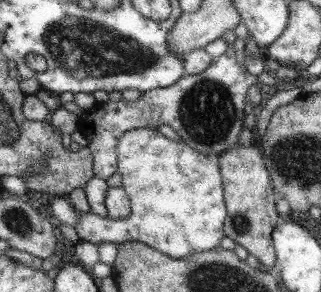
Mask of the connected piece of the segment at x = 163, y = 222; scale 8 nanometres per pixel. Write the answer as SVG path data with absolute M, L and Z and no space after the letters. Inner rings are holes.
M139 128L126 131L115 146L117 153L117 172L121 177L121 187L127 188L127 196L132 196L132 211L123 219L100 217L91 212L79 213L73 228L80 241L90 242L97 246L98 242L109 241L123 243L129 240L146 244L148 248L173 257L183 259L195 252L206 252L218 248L223 239L223 206L222 176L219 174L218 155L195 152L185 142L167 140L156 130Z

